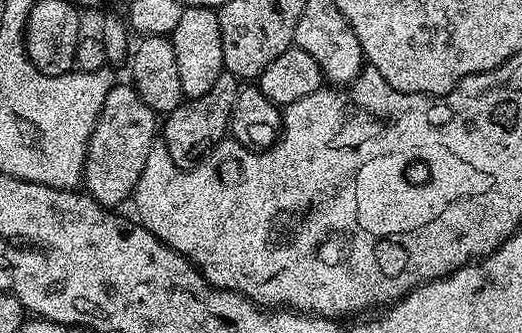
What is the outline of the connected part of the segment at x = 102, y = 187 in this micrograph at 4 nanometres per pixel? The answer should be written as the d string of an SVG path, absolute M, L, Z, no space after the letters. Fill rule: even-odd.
M116 82L105 98L105 106L101 106L101 114L87 143L82 187L97 203L114 209L119 206L115 204L134 193L141 170L145 170L145 158L149 158L149 150L156 143L156 112L139 97L134 86L127 82Z

